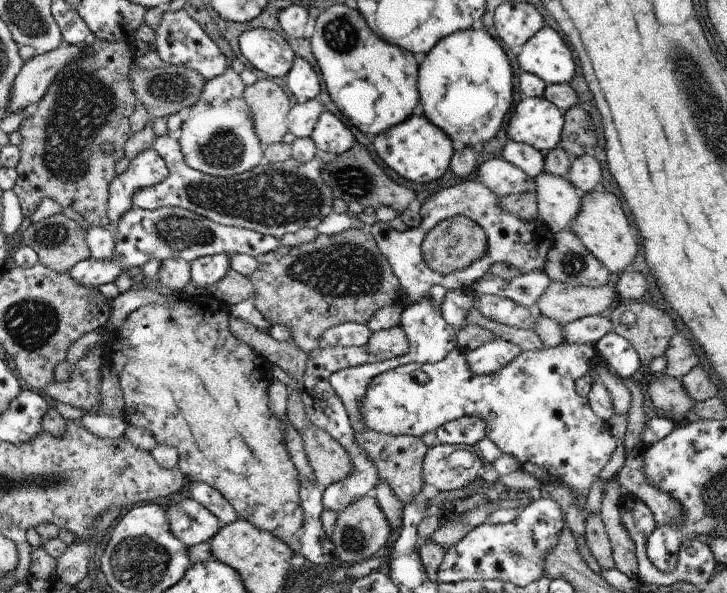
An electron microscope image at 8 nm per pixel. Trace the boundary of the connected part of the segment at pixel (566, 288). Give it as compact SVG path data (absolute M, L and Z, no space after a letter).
M551 281L535 310L550 321L570 324L588 315L600 315L618 300L613 284L601 287L578 286Z

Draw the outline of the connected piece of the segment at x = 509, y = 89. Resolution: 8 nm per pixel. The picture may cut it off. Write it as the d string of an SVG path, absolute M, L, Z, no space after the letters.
M470 28L444 36L425 55L424 61L419 64L417 78L423 115L440 130L444 130L456 146L474 146L480 149L482 143L492 140L498 134L517 96L517 91L512 85L514 72L502 46L485 29Z

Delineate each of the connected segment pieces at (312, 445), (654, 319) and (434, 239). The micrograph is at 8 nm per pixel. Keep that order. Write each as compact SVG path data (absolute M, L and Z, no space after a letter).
M309 424L301 434L305 454L314 469L316 483L322 488L346 478L352 472L352 460L328 432Z
M642 300L623 301L614 308L608 318L610 324L612 324L612 333L623 336L632 344L632 348L636 350L636 354L638 354L644 366L650 366L652 358L664 357L664 352L666 352L672 336L677 332L674 320L668 314L664 314L662 310L650 306Z
M456 215L442 219L428 232L428 266L442 274L463 270L486 252L486 235L474 220L466 216Z

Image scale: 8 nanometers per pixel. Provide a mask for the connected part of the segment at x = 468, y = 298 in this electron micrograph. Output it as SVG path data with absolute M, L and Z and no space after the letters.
M448 290L441 304L441 314L444 320L460 331L463 329L468 312L476 306L477 297L467 290Z

